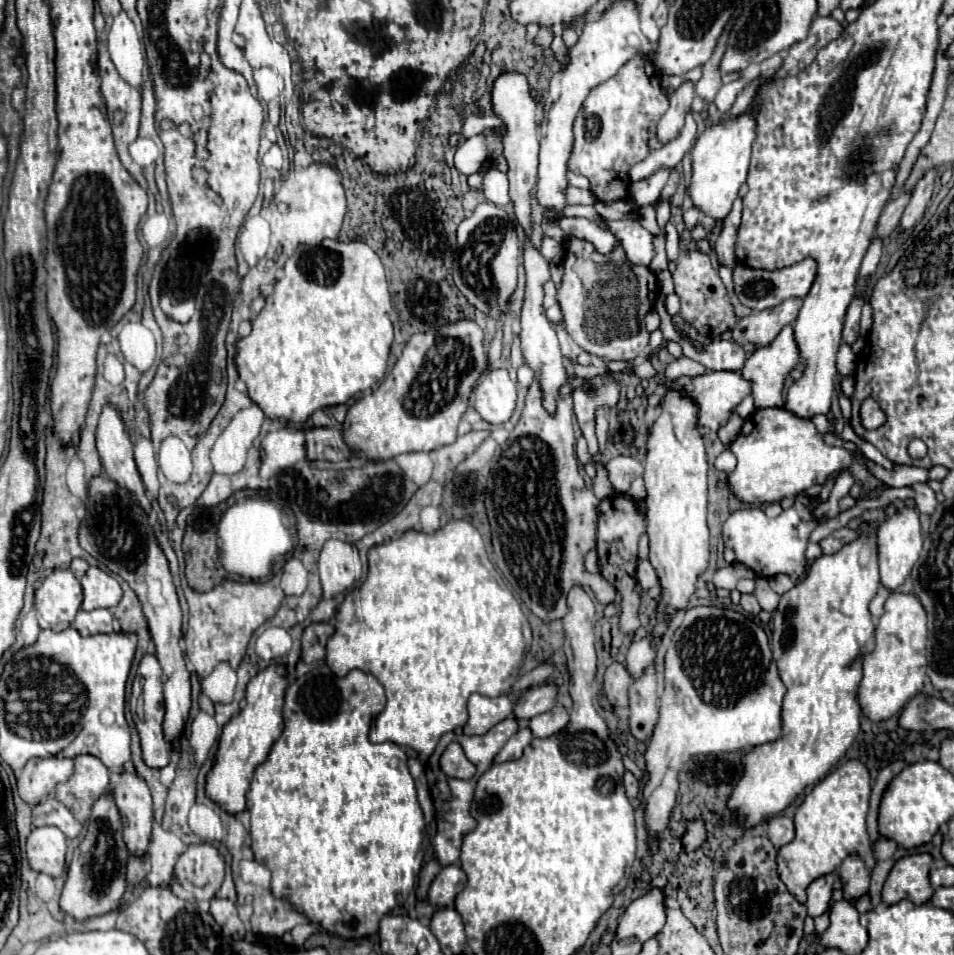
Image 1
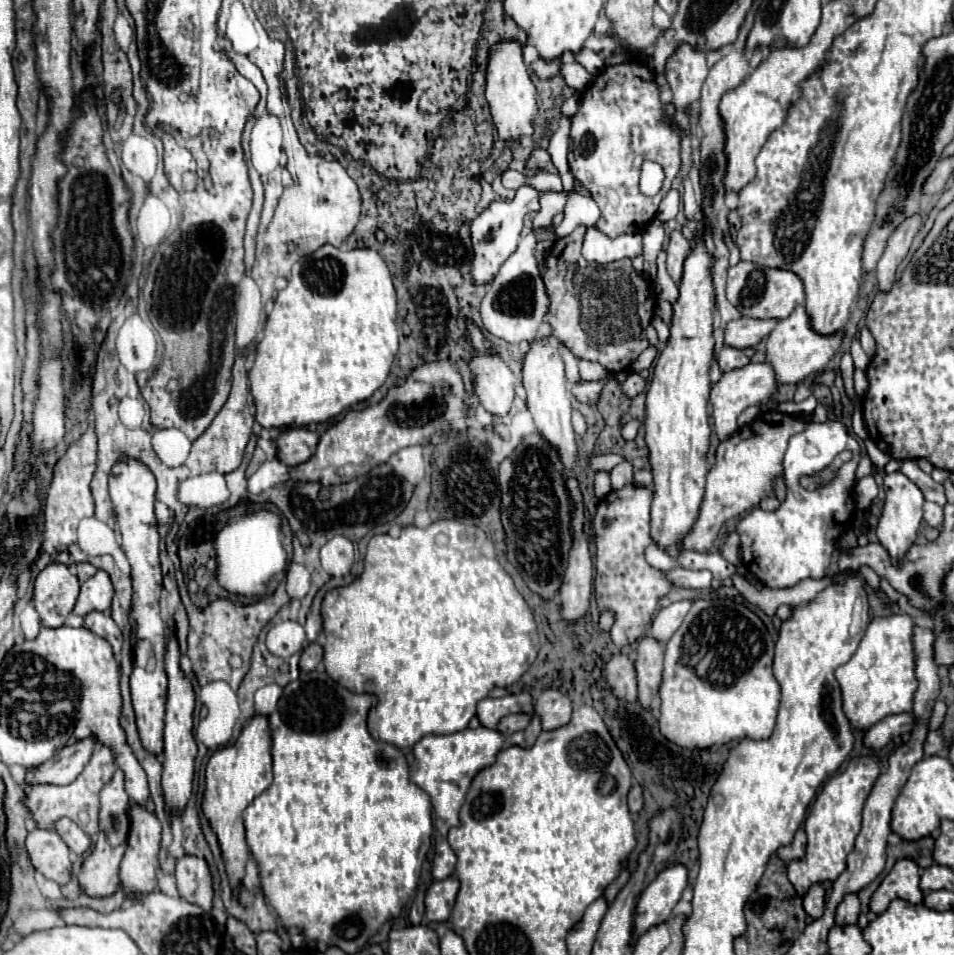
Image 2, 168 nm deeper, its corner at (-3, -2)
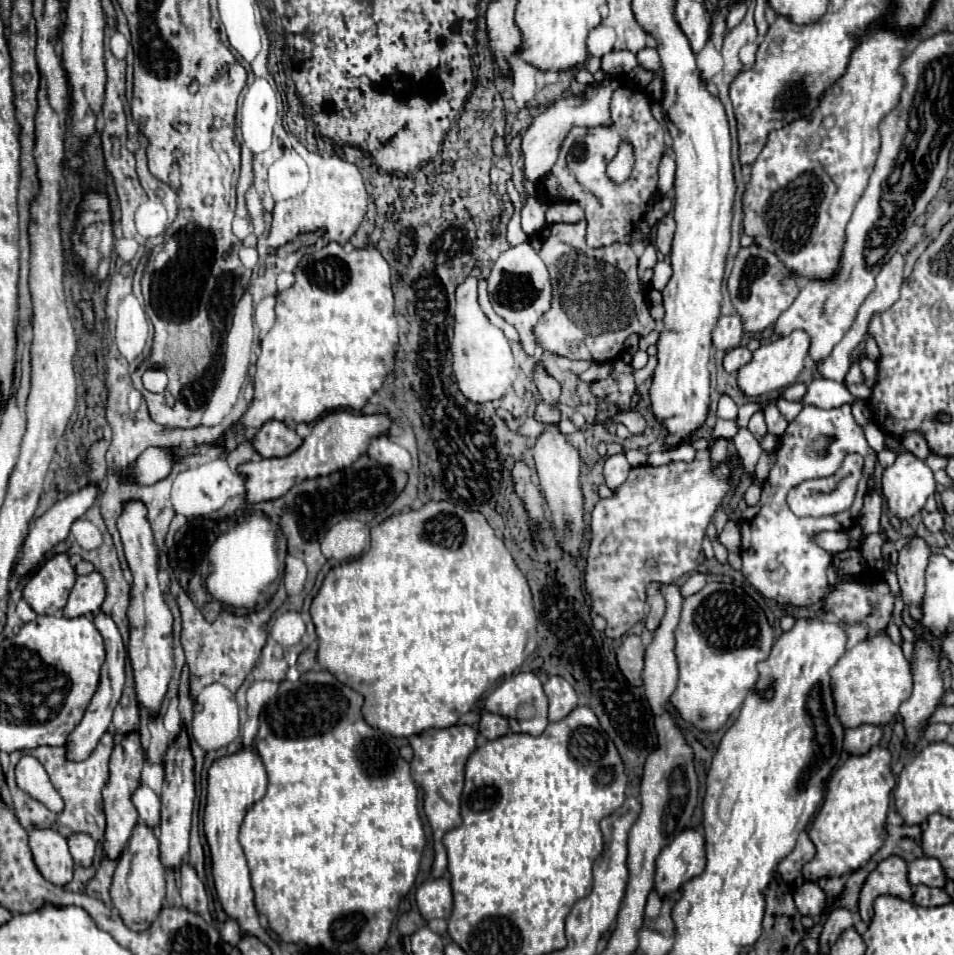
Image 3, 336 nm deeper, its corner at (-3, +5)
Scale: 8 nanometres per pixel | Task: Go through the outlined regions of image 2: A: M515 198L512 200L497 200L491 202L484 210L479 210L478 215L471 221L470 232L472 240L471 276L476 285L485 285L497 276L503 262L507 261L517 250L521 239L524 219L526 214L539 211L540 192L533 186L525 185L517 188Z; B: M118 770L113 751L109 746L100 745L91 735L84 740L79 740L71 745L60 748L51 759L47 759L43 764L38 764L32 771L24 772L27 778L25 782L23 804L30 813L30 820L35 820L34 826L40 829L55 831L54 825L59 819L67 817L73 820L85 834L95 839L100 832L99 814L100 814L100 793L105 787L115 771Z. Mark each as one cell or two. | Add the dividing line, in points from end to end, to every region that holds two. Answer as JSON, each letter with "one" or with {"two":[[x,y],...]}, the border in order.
{"A":"one","B":{"two":[[99,744],[93,750],[90,760],[69,783],[25,783]]}}

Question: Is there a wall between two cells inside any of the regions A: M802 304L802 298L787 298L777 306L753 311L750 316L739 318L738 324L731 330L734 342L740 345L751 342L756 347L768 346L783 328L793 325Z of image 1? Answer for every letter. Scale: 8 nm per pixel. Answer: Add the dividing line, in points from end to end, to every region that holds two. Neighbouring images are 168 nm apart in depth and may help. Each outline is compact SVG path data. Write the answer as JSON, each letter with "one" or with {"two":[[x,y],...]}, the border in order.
{"A":"one"}

